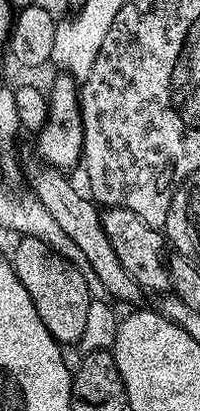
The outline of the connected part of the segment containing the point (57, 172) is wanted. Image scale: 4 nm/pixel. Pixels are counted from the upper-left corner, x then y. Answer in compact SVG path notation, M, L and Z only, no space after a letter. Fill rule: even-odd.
M43 165L41 169L35 172L29 189L38 197L40 204L44 204L44 208L48 208L50 215L56 219L56 224L60 224L60 228L64 233L78 245L80 252L84 252L84 257L88 259L88 264L92 264L92 272L96 272L96 277L100 279L100 284L104 284L107 295L115 303L140 301L144 297L143 288L126 271L124 264L120 264L120 260L116 256L116 252L102 227L99 207L85 193L82 195L66 179L62 175L65 173L61 169L48 165Z

